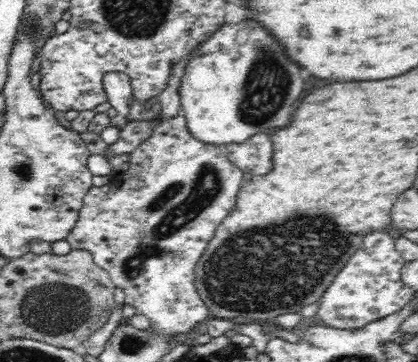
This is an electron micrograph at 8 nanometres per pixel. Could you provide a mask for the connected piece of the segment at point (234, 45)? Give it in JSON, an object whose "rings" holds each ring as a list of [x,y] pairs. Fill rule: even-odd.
{"rings":[[[253,20],[221,26],[198,46],[184,71],[179,88],[181,114],[196,140],[216,147],[243,144],[255,134],[289,124],[293,102],[303,90],[301,68]]]}

